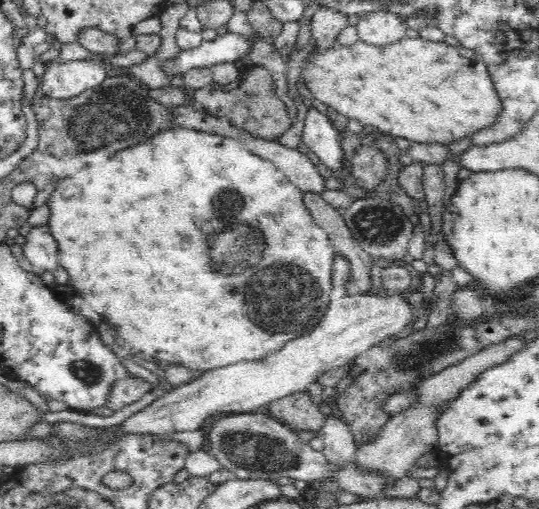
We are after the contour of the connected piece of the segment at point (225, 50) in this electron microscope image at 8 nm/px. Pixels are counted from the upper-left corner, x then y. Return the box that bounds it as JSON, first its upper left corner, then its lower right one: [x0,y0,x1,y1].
[161,31,255,79]

